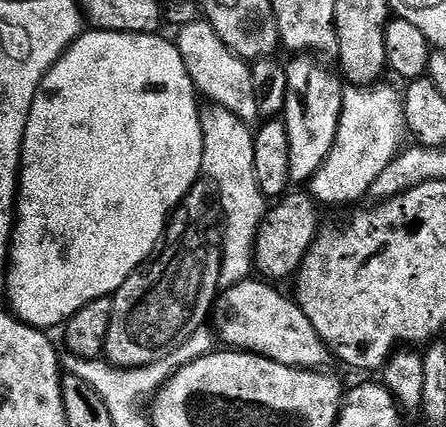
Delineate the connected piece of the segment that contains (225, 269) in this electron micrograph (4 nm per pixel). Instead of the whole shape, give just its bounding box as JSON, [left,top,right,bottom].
[198,102,268,289]

